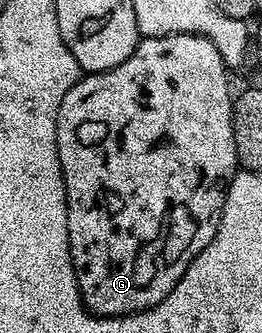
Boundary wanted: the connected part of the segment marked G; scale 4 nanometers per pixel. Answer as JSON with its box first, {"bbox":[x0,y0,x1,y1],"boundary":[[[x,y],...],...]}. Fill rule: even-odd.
{"bbox":[57,32,239,316],"boundary":[[[194,32],[191,34],[171,34],[170,36],[146,36],[138,43],[137,49],[131,54],[131,58],[127,58],[127,62],[123,62],[106,72],[94,72],[92,74],[82,75],[81,79],[71,86],[71,90],[65,92],[63,106],[57,108],[57,149],[59,150],[59,162],[63,170],[65,193],[67,194],[69,249],[71,250],[71,262],[75,270],[77,285],[81,288],[81,303],[94,316],[129,316],[133,312],[145,312],[148,308],[153,308],[159,302],[163,302],[163,298],[167,298],[167,294],[171,294],[171,290],[179,282],[179,278],[183,278],[183,274],[187,270],[190,262],[205,249],[207,242],[211,242],[211,238],[215,238],[215,230],[219,226],[219,218],[223,210],[223,202],[225,201],[225,191],[229,189],[229,181],[239,171],[237,151],[235,150],[235,130],[233,129],[234,97],[231,95],[231,92],[229,96],[229,76],[231,76],[230,69],[226,68],[223,58],[219,54],[219,50],[215,50],[215,46],[206,36],[196,36]]]}

